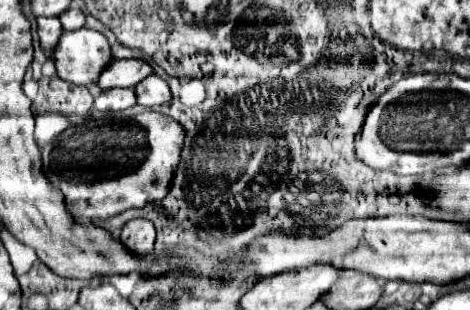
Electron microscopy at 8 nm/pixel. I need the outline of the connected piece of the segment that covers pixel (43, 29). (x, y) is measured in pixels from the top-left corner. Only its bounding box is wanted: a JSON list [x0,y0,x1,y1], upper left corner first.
[38,17,64,57]

